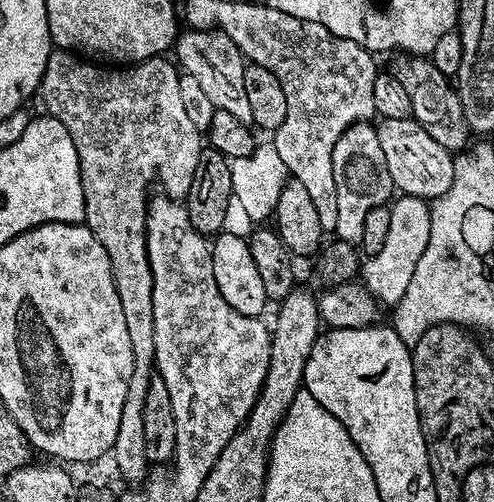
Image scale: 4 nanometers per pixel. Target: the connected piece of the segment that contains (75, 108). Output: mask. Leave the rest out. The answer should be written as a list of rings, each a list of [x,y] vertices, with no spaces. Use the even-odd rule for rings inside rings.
[[[53,50],[47,58],[39,89],[40,96],[46,99],[48,115],[59,118],[59,122],[67,126],[67,134],[71,134],[71,142],[75,142],[85,199],[84,223],[93,231],[95,238],[99,238],[103,250],[107,250],[115,278],[115,290],[119,290],[119,303],[123,305],[127,335],[131,337],[131,382],[127,386],[127,402],[123,402],[123,418],[119,420],[119,434],[113,443],[111,457],[117,463],[122,478],[136,482],[144,481],[151,467],[143,435],[143,402],[147,402],[147,386],[155,375],[155,306],[151,262],[145,237],[145,214],[151,199],[149,183],[153,179],[161,180],[165,187],[162,189],[168,195],[184,197],[191,190],[203,147],[203,134],[191,123],[191,117],[186,113],[179,94],[179,78],[182,73],[172,59],[165,59],[169,58],[142,60],[128,66],[102,66],[68,50]]]

